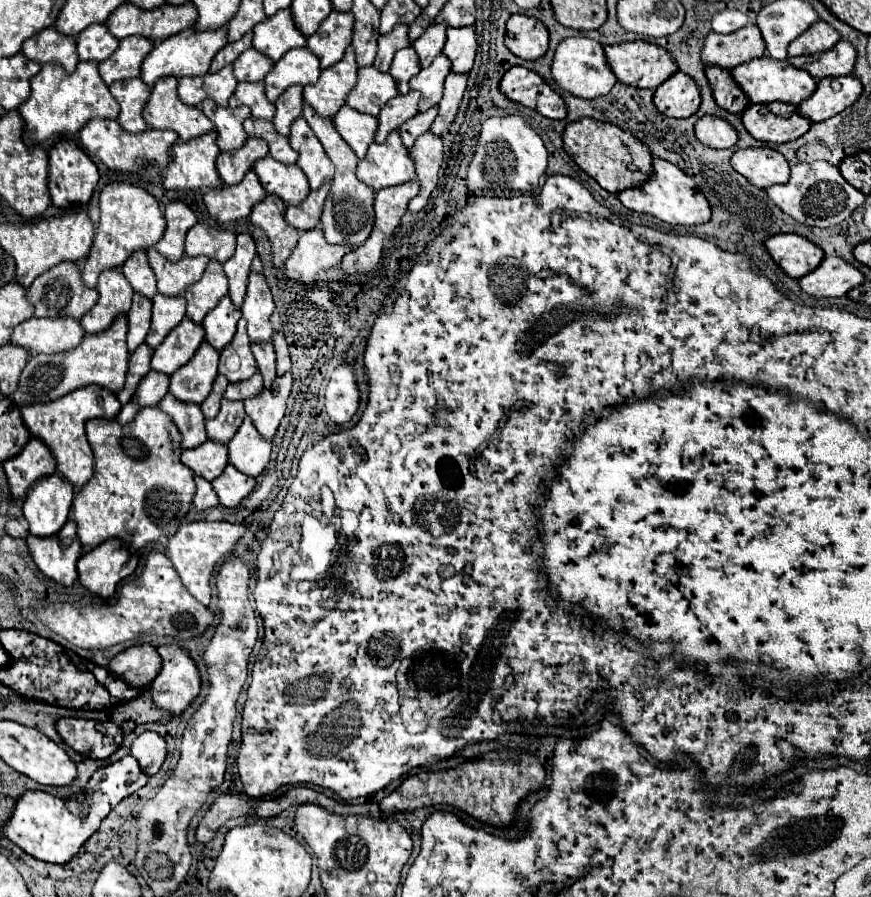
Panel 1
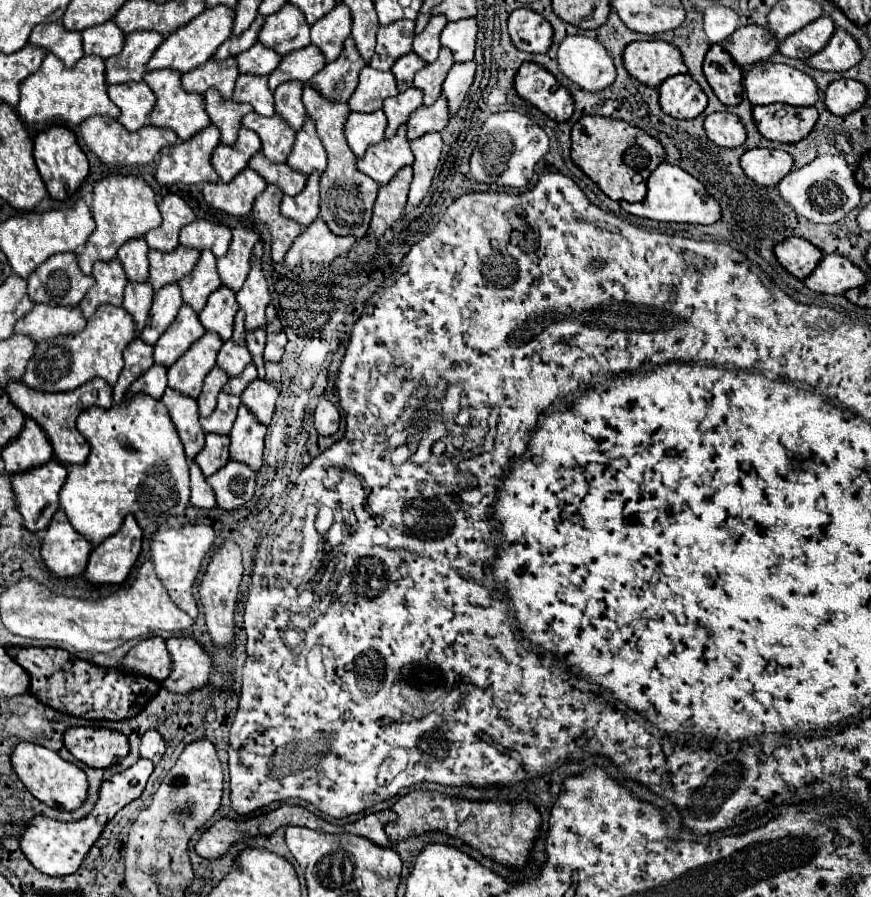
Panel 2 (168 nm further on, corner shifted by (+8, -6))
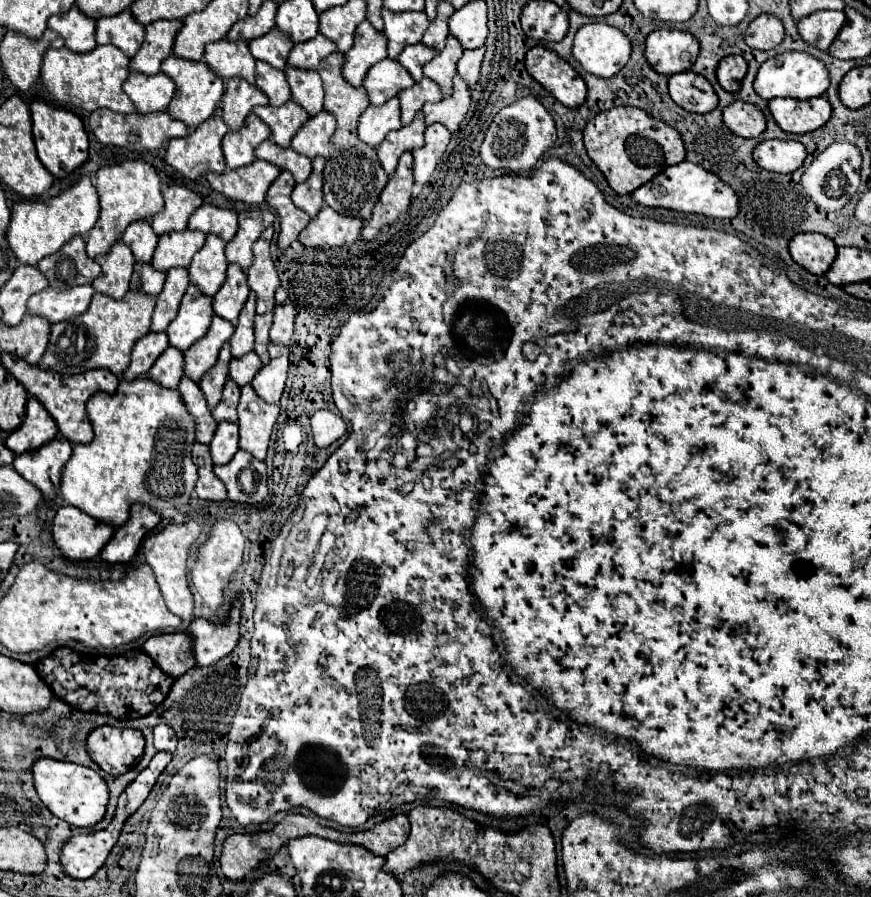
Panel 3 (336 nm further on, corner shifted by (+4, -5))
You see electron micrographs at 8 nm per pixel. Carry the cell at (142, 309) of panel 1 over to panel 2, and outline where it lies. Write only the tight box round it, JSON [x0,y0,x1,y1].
[122,280,154,332]

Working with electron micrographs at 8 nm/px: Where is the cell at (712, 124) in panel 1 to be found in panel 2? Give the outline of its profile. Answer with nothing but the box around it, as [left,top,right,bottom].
[704,112,746,148]

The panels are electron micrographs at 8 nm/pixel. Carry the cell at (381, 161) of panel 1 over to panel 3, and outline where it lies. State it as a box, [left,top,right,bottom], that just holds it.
[376,113,426,175]

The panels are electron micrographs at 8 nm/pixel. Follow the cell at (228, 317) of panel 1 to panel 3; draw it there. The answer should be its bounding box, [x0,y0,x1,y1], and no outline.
[212,265,248,325]

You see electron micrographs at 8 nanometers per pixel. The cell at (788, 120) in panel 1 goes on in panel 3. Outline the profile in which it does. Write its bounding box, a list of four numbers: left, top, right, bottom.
[768,97,832,133]

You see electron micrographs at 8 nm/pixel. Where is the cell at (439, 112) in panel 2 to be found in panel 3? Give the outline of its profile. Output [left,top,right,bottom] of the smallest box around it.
[422,75,470,131]

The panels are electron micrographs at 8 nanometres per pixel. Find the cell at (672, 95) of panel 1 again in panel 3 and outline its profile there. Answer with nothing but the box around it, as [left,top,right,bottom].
[668,71,718,113]

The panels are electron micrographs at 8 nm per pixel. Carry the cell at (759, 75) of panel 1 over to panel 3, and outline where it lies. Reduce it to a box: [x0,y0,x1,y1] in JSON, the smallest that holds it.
[754,51,828,101]

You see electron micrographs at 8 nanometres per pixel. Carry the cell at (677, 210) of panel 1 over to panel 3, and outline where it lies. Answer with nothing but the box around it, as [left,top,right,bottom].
[632,161,738,219]

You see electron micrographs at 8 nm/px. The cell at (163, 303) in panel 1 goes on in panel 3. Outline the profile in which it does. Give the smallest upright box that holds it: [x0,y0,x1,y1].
[150,269,188,333]

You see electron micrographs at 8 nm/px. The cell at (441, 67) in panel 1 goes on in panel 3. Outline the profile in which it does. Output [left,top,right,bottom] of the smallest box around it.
[424,35,464,97]

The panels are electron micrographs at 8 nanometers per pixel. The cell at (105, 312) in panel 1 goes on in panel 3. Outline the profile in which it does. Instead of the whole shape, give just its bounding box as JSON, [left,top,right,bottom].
[92,241,134,299]

